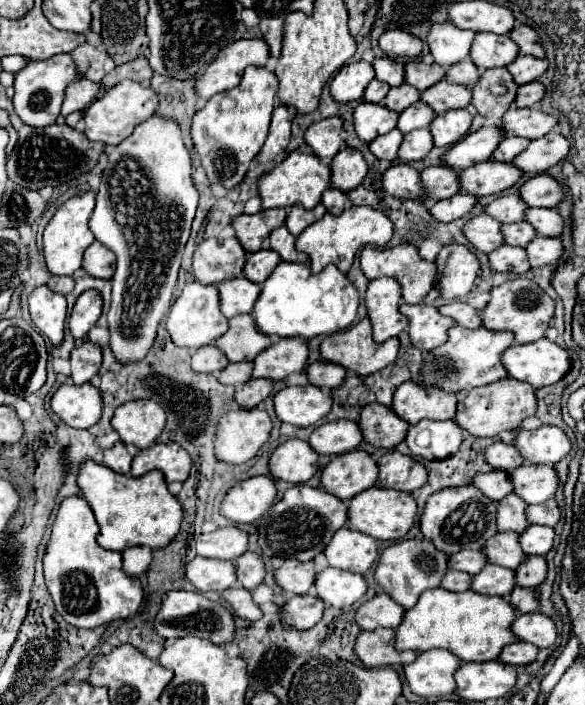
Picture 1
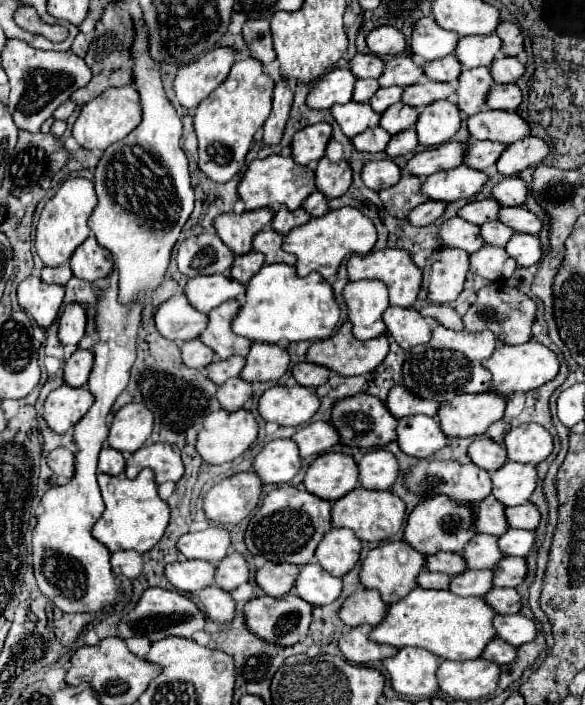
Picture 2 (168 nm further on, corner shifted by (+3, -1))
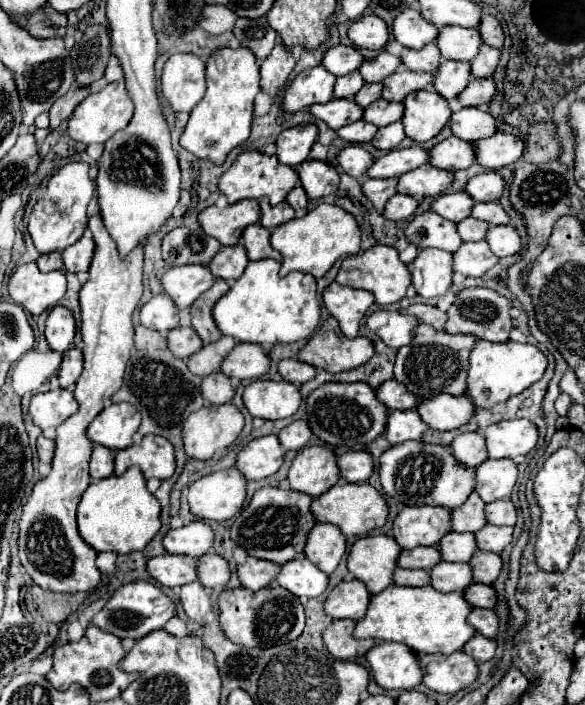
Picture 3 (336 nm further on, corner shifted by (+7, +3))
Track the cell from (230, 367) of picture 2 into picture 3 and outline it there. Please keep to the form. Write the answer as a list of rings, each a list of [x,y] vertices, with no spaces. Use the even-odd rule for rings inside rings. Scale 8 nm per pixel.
[[[222,336],[218,342],[202,346],[196,354],[188,358],[188,370],[192,370],[192,374],[202,376],[202,378],[212,372],[218,372],[222,358],[234,348],[234,344],[236,342],[232,338]]]

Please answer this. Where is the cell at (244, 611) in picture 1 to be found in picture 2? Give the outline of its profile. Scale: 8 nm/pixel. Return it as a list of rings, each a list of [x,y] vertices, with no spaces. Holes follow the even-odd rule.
[[[208,586],[208,590],[200,590],[198,598],[206,616],[218,624],[232,622],[232,618],[236,616],[236,602],[218,586]]]

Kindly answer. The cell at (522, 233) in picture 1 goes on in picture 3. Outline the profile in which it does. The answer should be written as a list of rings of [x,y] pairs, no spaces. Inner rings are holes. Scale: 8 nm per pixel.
[[[468,216],[462,222],[458,222],[456,228],[458,228],[458,234],[460,234],[460,238],[464,242],[476,242],[476,240],[484,240],[488,224],[480,222],[480,220],[472,218],[472,216]]]

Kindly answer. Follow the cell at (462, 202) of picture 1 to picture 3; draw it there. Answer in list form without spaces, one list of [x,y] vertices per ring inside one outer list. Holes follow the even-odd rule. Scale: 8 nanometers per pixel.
[[[394,194],[386,206],[384,206],[384,218],[388,220],[406,220],[414,214],[414,210],[418,208],[418,202],[414,198],[408,198],[404,194]]]

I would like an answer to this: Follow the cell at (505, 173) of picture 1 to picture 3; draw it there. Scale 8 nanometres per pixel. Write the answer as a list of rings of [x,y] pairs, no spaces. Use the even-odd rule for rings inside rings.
[[[420,166],[416,170],[410,170],[408,174],[402,174],[398,178],[396,190],[400,194],[408,194],[416,200],[424,196],[440,196],[446,192],[446,186],[450,186],[452,174],[446,170],[438,170],[434,166]]]

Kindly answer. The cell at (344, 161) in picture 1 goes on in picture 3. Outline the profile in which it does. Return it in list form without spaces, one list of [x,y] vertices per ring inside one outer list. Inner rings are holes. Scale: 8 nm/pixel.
[[[304,160],[298,168],[298,178],[308,194],[308,198],[322,198],[336,192],[340,178],[336,170],[320,160]]]

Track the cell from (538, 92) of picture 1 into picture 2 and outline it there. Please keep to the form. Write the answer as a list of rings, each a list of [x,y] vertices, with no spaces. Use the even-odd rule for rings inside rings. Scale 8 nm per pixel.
[[[494,84],[488,94],[488,108],[516,110],[522,102],[522,90],[516,84]]]

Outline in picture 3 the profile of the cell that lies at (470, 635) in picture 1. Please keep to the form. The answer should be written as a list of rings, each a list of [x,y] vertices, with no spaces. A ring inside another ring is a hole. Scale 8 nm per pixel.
[[[388,586],[382,594],[370,598],[370,606],[362,620],[354,628],[354,638],[374,638],[374,640],[392,640],[406,644],[416,654],[452,654],[458,652],[476,630],[466,622],[470,614],[470,604],[460,592],[442,594],[432,586],[422,588],[404,588]]]

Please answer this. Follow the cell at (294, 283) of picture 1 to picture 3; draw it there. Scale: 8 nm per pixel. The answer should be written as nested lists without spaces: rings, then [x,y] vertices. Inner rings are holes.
[[[254,260],[246,266],[244,274],[234,282],[234,286],[224,294],[212,308],[214,322],[224,336],[232,336],[238,342],[250,344],[290,344],[312,336],[320,322],[320,302],[316,298],[316,278],[306,272],[292,272],[284,278],[278,274],[280,264],[276,260]]]

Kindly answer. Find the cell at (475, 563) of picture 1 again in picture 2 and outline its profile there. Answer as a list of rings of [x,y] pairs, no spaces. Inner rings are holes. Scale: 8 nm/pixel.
[[[440,552],[440,554],[434,554],[434,556],[428,556],[426,558],[426,568],[430,572],[444,572],[444,574],[462,574],[468,564],[464,562],[464,556],[462,554],[448,554],[448,552]]]

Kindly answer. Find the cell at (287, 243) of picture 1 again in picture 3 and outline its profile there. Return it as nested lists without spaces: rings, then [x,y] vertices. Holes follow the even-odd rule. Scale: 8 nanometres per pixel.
[[[252,224],[244,228],[242,244],[248,252],[248,260],[262,260],[262,258],[272,258],[278,262],[282,260],[282,256],[270,246],[270,232],[260,224]]]

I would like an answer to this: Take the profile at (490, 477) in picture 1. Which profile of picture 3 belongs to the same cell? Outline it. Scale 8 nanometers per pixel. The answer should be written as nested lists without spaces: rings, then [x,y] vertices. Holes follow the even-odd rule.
[[[404,442],[388,448],[378,460],[380,484],[384,492],[404,506],[444,506],[458,508],[474,490],[474,468],[462,466],[452,456],[450,448],[426,442]]]

